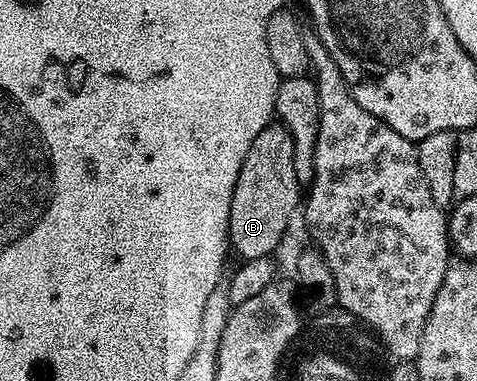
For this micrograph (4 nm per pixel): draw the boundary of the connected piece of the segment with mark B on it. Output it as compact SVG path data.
M270 123L267 127L263 127L263 131L259 131L259 135L255 135L255 143L251 143L251 151L247 151L247 159L243 159L243 167L239 167L239 179L234 181L235 191L231 195L231 209L229 210L229 244L232 252L238 253L238 258L250 261L251 259L259 259L260 257L269 257L277 249L277 244L285 237L285 232L289 229L289 220L293 217L293 212L298 212L299 202L303 197L303 187L297 181L295 175L295 147L291 135L286 131L285 126L280 123Z

